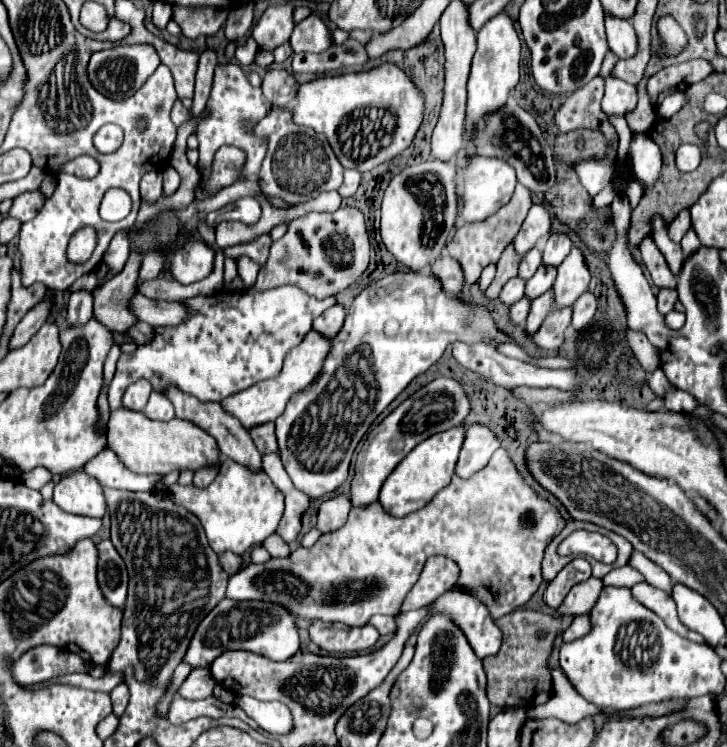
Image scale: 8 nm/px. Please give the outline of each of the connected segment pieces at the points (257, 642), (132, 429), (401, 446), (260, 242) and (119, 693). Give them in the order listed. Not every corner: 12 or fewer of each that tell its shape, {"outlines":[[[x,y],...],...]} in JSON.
{"outlines":[[[220,604],[198,624],[184,662],[210,668],[228,650],[288,660],[300,648],[278,604]],[[126,408],[108,448],[138,474],[218,466],[218,446],[188,420]],[[436,378],[370,434],[350,486],[368,506],[408,452],[460,426],[470,402]],[[270,234],[224,248],[224,256],[248,256],[260,266],[268,260]],[[126,684],[110,692],[114,714],[122,716],[130,698]]]}

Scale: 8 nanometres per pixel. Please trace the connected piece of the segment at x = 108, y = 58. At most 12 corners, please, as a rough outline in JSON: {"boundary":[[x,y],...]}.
{"boundary":[[148,44],[92,54],[88,76],[112,98],[134,96],[160,66]]}

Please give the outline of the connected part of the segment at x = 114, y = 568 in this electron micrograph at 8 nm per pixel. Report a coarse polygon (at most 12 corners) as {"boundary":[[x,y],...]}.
{"boundary":[[110,540],[98,548],[98,584],[108,604],[124,608],[128,574]]}

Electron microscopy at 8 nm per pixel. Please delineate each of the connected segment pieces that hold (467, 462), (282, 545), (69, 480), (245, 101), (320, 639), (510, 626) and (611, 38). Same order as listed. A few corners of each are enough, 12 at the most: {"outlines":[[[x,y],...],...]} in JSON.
{"outlines":[[[480,424],[466,430],[456,476],[470,478],[500,448]],[[272,534],[262,546],[272,558],[290,554],[290,546],[280,536]],[[84,470],[62,476],[54,502],[70,514],[102,518],[102,486]],[[238,64],[216,66],[208,116],[196,128],[200,174],[220,146],[248,154],[256,176],[268,142],[248,134],[268,112]],[[314,622],[310,640],[326,652],[364,652],[380,634],[374,626]],[[516,610],[496,620],[488,698],[522,706],[552,692],[550,648],[572,616]],[[606,16],[606,38],[618,58],[636,54],[636,32],[628,20]]]}

